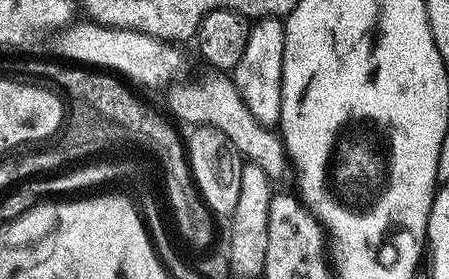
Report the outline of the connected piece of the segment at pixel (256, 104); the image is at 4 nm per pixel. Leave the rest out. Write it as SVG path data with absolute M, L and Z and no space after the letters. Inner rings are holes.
M264 16L251 26L249 41L241 61L232 72L235 87L241 93L249 113L265 127L274 128L279 122L281 113L281 85L283 84L284 63L284 22L276 16Z

